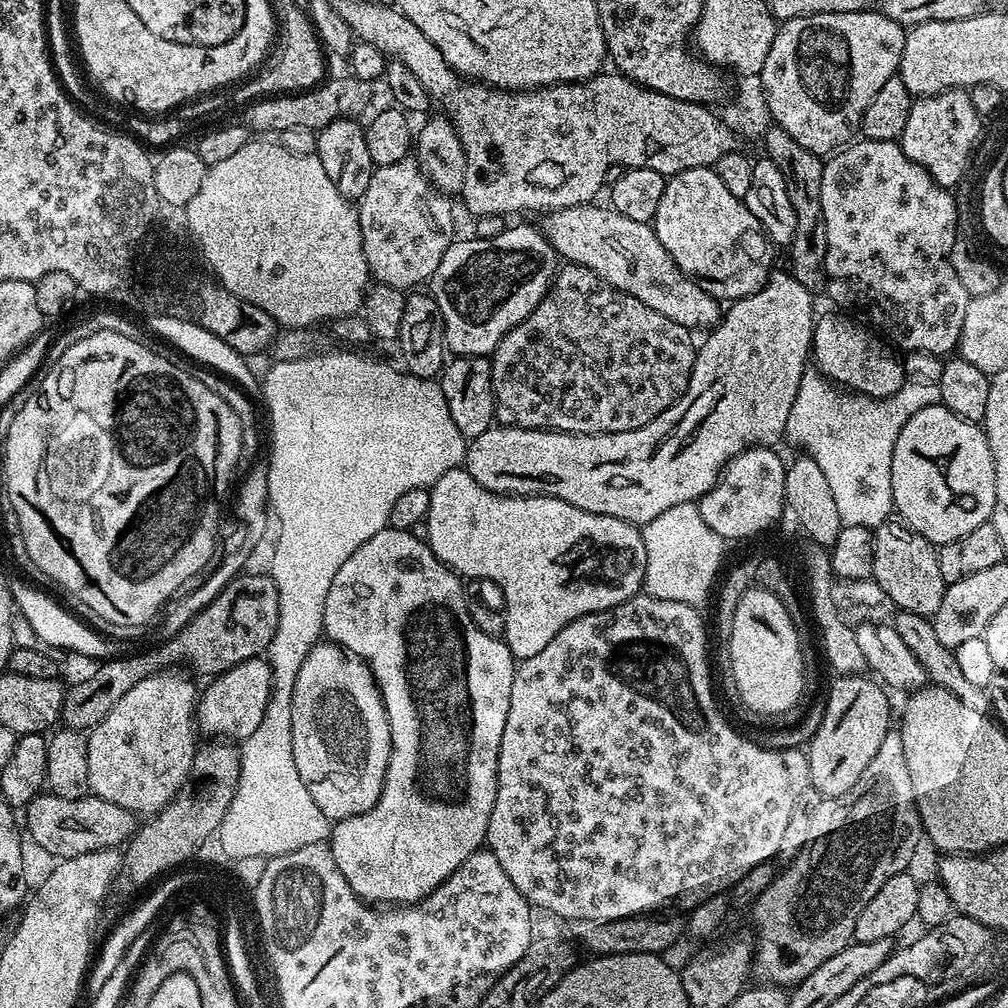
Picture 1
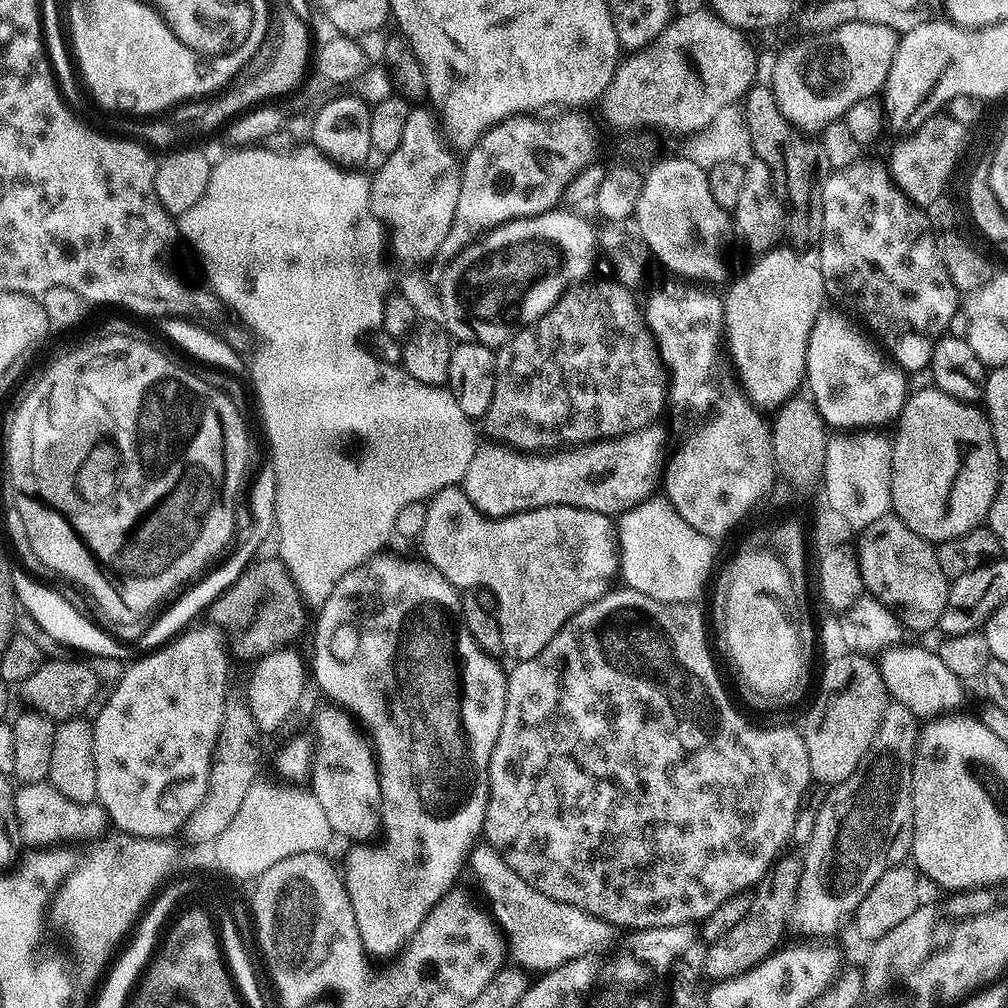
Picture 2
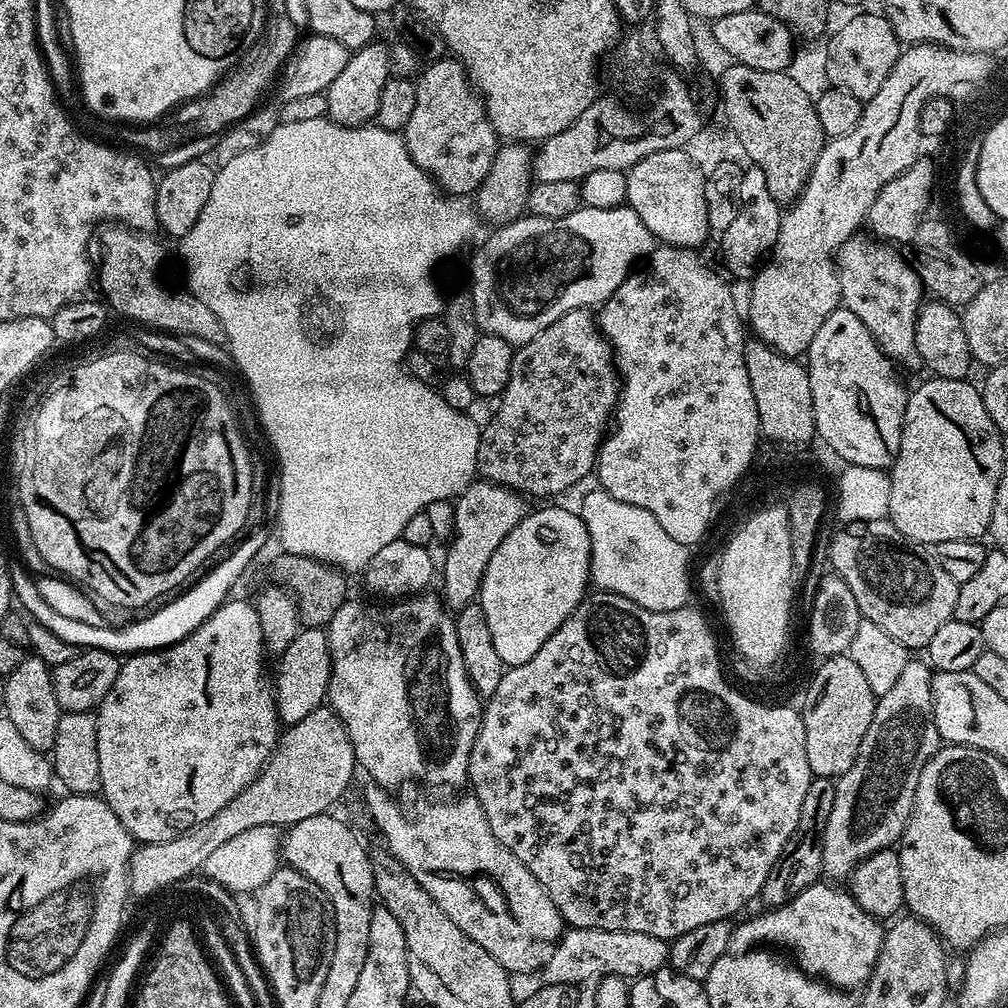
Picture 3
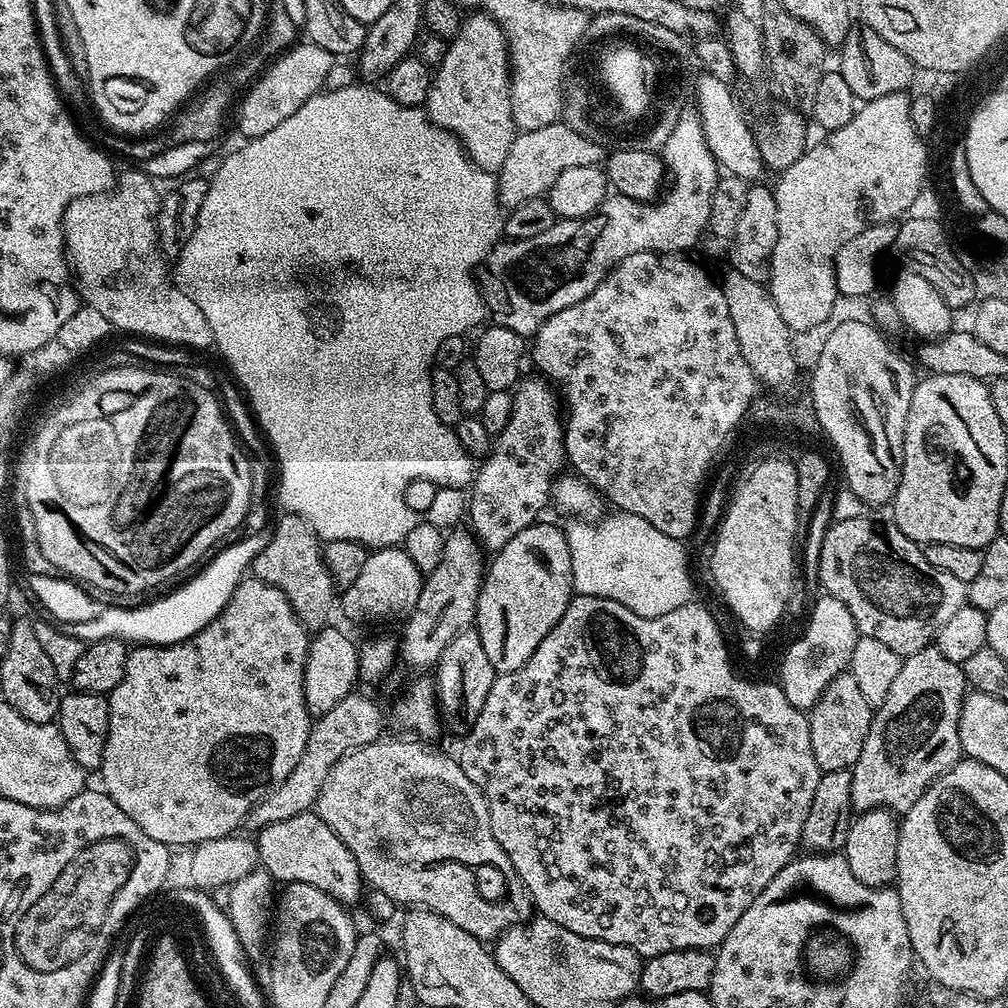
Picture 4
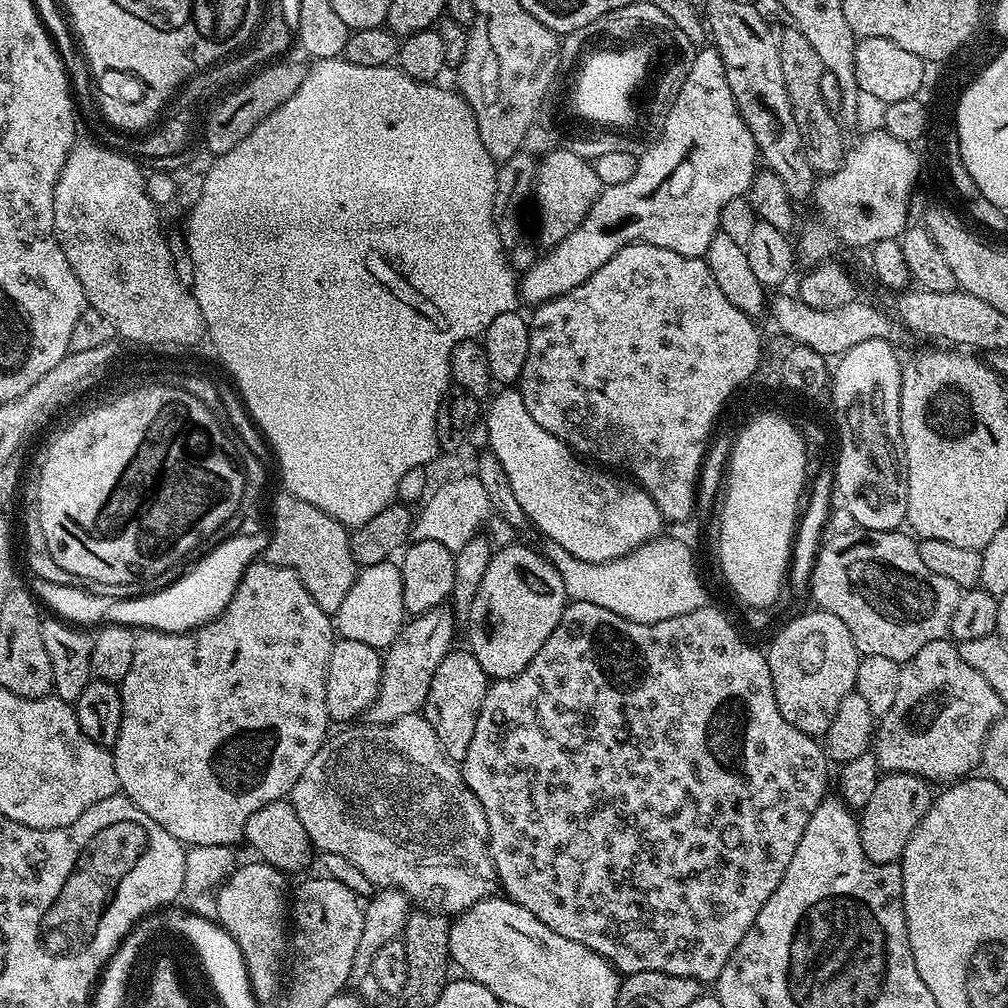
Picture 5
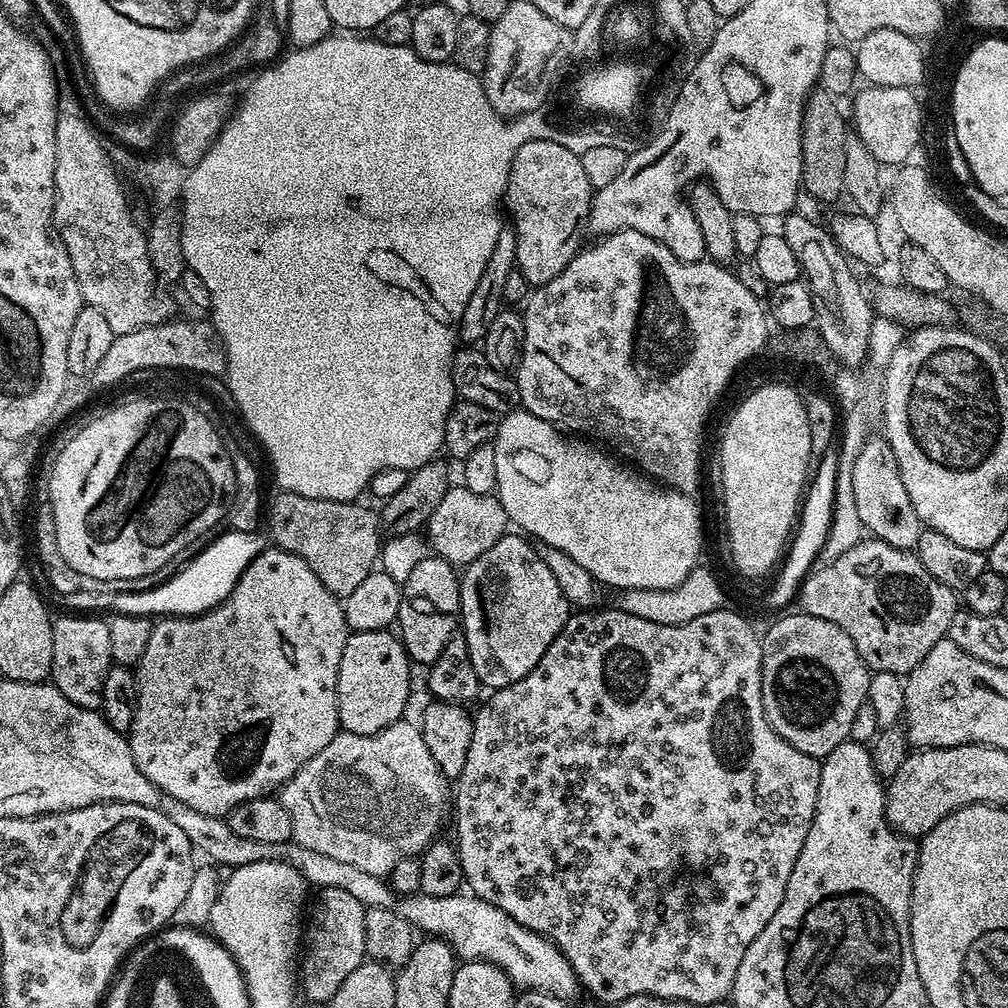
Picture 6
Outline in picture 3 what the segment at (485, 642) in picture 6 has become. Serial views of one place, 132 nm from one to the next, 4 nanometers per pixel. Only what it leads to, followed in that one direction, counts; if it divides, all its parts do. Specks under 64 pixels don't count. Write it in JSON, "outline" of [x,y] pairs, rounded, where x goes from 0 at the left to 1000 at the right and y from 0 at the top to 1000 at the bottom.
{"outline":[[[536,504],[533,508],[525,507],[506,530],[490,546],[486,558],[480,566],[476,578],[474,598],[482,609],[482,618],[486,620],[486,633],[490,633],[490,642],[494,644],[494,653],[504,663],[518,661],[518,657],[526,657],[534,645],[538,645],[538,637],[565,613],[568,605],[579,596],[585,583],[587,570],[587,547],[585,546],[585,530],[577,518],[574,507],[563,504]]]}

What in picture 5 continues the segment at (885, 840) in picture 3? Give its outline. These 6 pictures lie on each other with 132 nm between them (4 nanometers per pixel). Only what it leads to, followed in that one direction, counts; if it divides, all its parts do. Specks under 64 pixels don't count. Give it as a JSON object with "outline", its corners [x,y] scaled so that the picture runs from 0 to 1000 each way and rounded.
{"outline":[[[940,633],[928,635],[923,637],[923,641],[915,641],[907,653],[894,658],[891,692],[887,692],[887,700],[872,711],[867,722],[869,754],[878,767],[906,766],[922,776],[947,776],[973,761],[972,749],[978,728],[997,706],[994,692],[982,685],[974,669],[954,657],[954,649],[950,649],[948,639]]]}

